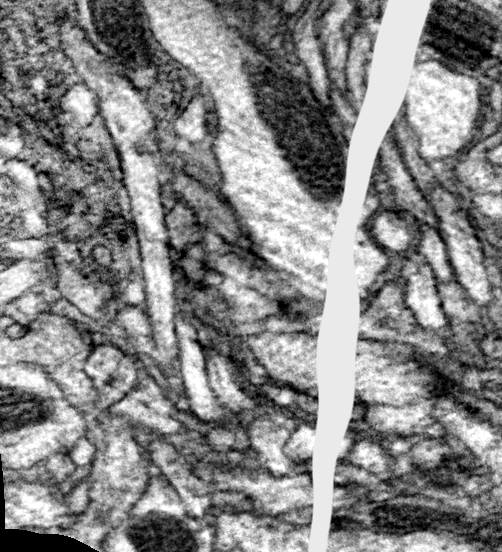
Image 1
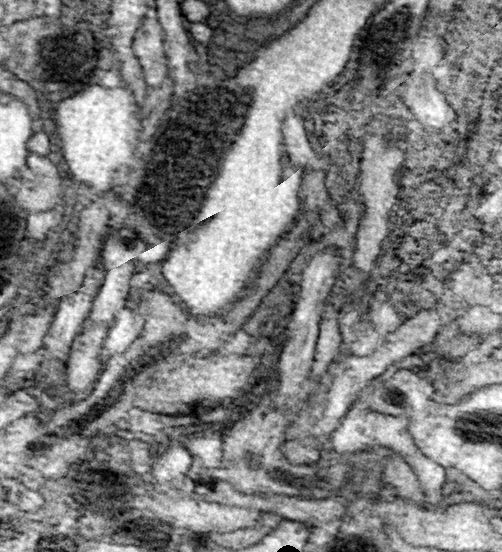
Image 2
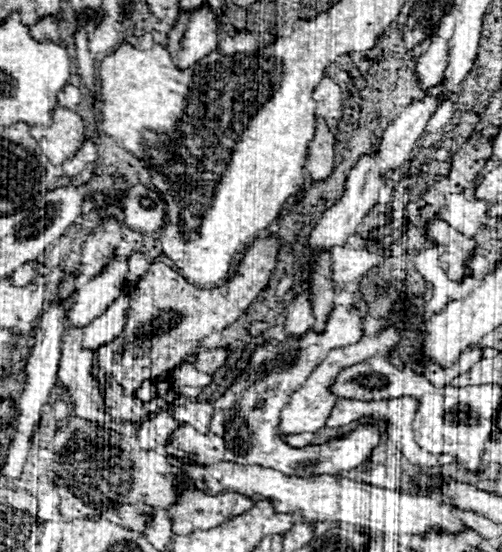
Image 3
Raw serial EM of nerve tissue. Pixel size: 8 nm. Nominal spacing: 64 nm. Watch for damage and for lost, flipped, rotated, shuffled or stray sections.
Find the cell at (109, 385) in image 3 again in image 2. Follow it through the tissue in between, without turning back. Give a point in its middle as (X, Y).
(140, 460)

